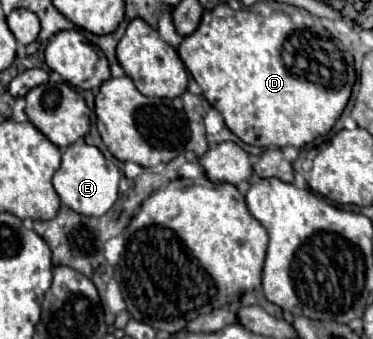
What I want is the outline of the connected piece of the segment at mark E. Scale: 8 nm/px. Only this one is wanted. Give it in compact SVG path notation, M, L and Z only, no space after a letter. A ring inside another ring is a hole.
M76 141L62 149L62 165L54 173L54 189L60 195L62 203L80 215L104 215L118 197L118 181L120 171L114 163L108 163L100 149L86 145L84 141Z

